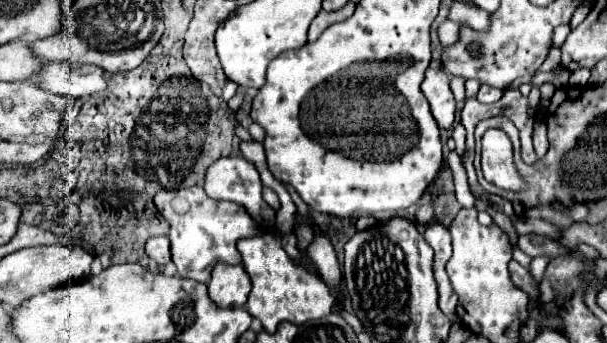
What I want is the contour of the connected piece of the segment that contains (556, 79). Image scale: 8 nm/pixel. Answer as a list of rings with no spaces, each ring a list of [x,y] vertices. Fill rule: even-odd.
[[[560,68],[559,70],[551,70],[549,72],[537,72],[535,78],[533,78],[533,84],[549,82],[556,88],[561,88],[561,86],[567,86],[569,74],[571,74],[571,72],[567,72],[567,70],[563,70],[563,68]]]

